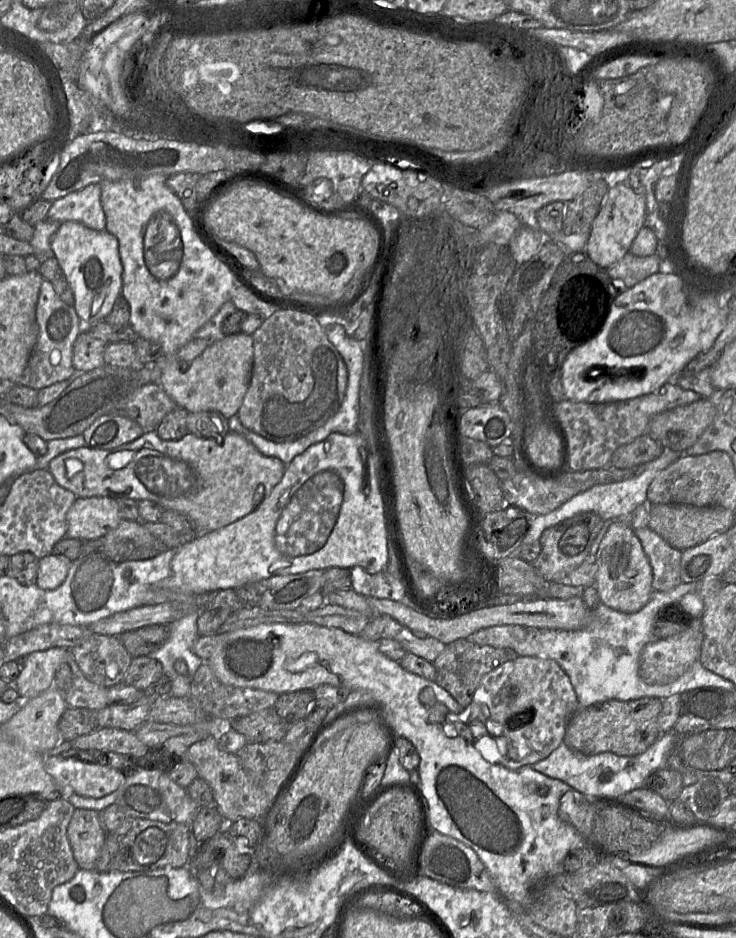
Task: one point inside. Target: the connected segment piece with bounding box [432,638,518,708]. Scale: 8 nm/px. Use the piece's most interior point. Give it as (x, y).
(460, 667)

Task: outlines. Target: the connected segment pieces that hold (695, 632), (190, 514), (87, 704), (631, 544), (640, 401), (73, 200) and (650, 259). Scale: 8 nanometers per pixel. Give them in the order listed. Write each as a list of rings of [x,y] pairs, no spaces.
[[[696,592],[686,594],[678,602],[693,616],[691,626],[669,638],[658,639],[650,642],[642,649],[639,658],[638,674],[647,684],[665,685],[678,679],[685,671],[696,661],[699,660],[700,648],[703,641],[703,632],[701,627],[701,615],[704,610],[704,604]]]
[[[149,431],[113,449],[84,446],[66,451],[53,458],[48,466],[55,481],[77,498],[101,496],[152,500],[164,509],[186,516],[197,535],[223,528],[254,511],[281,481],[285,469],[286,465],[281,460],[263,455],[246,438],[232,431],[222,440],[198,437],[191,432],[180,440],[163,440],[155,431]]]
[[[71,651],[67,653],[66,663],[72,671],[72,684],[64,697],[68,707],[99,711],[110,705],[108,688],[88,680],[79,669]]]
[[[628,522],[611,523],[597,551],[596,564],[598,570],[594,585],[601,603],[624,613],[635,613],[647,604],[653,592],[652,568],[641,542]]]
[[[560,371],[550,380],[550,391],[557,404],[555,411],[564,428],[569,447],[569,468],[572,471],[584,471],[606,467],[610,464],[614,451],[637,437],[647,433],[648,425],[656,415],[693,403],[701,395],[685,390],[675,381],[668,381],[656,391],[629,400],[608,403],[575,402],[566,399],[561,382]]]
[[[90,184],[53,201],[47,219],[59,223],[75,221],[93,230],[106,230],[100,197],[100,184]]]
[[[630,251],[606,269],[613,285],[620,292],[633,287],[659,270],[660,259],[656,254],[641,257],[633,255]]]

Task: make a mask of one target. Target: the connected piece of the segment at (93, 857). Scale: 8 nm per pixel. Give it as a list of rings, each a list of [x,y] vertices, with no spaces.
[[[76,809],[68,825],[67,836],[79,868],[95,870],[107,836],[100,820],[100,812]]]

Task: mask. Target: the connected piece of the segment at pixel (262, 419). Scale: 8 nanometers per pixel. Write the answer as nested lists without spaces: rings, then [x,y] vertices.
[[[280,308],[251,336],[254,349],[252,374],[237,412],[245,428],[274,442],[290,442],[320,428],[337,413],[347,388],[347,368],[317,317],[298,310]]]

